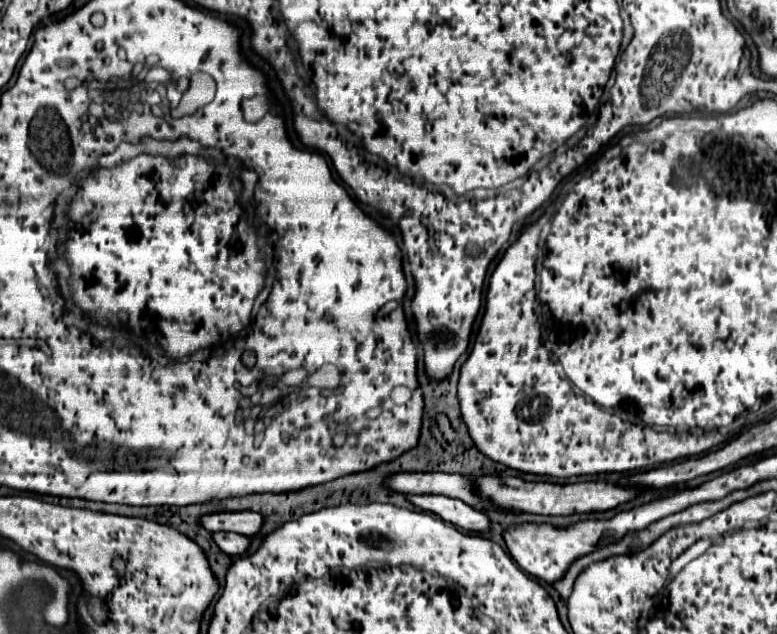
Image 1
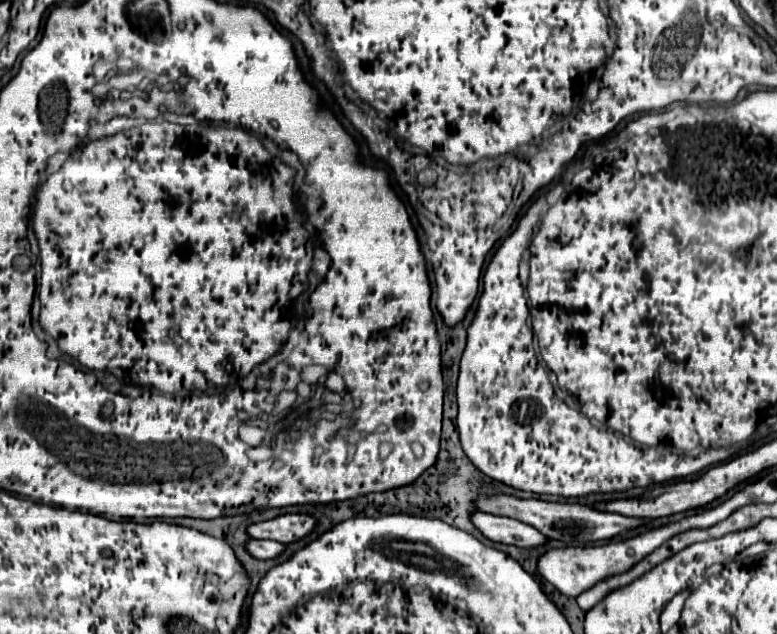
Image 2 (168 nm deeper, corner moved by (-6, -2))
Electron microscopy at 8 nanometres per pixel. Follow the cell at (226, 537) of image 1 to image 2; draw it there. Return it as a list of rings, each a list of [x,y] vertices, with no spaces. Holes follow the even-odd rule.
[[[250,540],[248,550],[250,550],[250,554],[256,556],[256,558],[270,560],[270,558],[280,556],[280,554],[286,550],[286,546],[282,546],[280,542],[274,542],[274,540]]]

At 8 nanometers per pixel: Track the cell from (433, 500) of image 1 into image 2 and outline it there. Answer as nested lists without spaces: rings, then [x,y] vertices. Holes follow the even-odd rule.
[[[474,512],[472,522],[492,542],[512,544],[512,546],[528,548],[528,550],[548,544],[548,538],[542,532],[538,532],[536,528],[532,528],[520,520],[514,520],[514,518],[494,516],[494,514],[486,514],[486,512]]]

